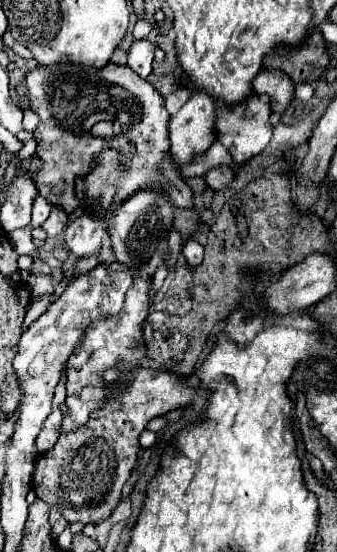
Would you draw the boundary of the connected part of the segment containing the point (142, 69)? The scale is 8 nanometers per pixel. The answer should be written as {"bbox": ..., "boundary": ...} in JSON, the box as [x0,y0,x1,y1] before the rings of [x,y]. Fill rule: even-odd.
{"bbox":[127,39,155,79],"boundary":[[[141,39],[141,41],[133,41],[131,49],[129,49],[129,59],[127,65],[141,75],[143,79],[149,77],[151,73],[151,63],[155,57],[155,45],[149,39]]]}

